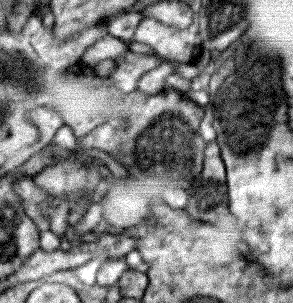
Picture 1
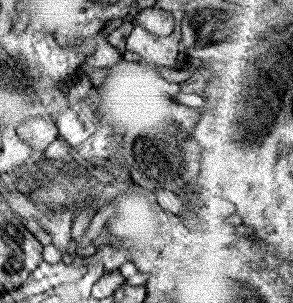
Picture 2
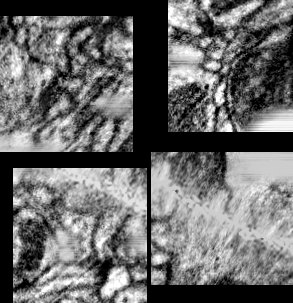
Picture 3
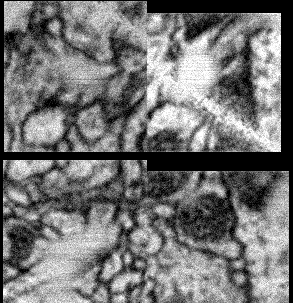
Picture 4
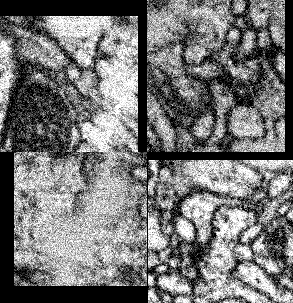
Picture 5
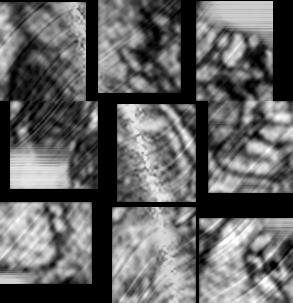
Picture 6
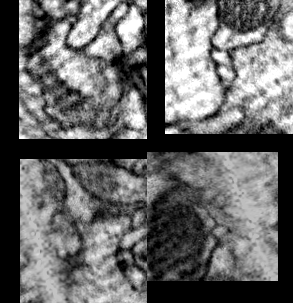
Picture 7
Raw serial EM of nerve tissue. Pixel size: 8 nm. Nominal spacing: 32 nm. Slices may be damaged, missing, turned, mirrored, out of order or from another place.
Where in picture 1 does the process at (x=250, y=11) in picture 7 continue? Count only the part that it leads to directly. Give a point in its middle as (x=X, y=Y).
(x=209, y=199)

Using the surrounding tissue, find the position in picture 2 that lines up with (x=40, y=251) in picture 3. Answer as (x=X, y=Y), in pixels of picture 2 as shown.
(x=23, y=254)

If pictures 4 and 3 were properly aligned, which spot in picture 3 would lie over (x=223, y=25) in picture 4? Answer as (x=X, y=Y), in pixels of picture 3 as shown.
(x=260, y=0)

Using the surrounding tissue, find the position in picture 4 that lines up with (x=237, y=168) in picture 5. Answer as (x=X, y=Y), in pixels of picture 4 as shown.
(x=57, y=174)

